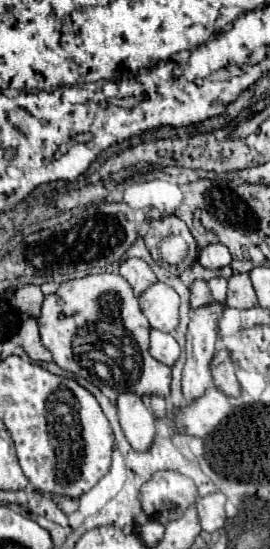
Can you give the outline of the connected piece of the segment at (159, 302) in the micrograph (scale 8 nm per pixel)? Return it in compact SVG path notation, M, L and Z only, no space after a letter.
M154 282L140 294L140 308L148 318L150 326L160 332L172 332L178 326L178 304L180 298L168 284Z

